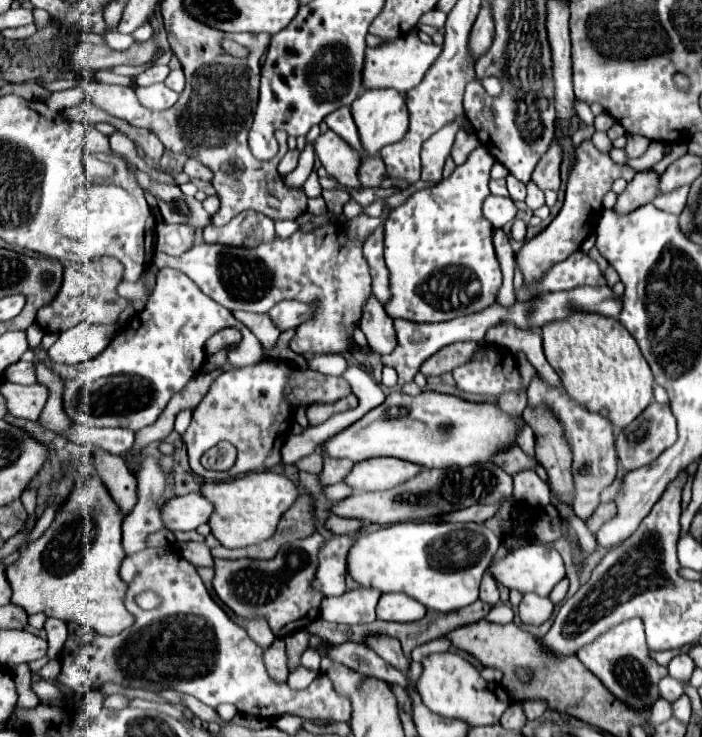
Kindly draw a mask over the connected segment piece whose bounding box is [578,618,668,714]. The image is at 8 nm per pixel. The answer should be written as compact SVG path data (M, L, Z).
M638 618L614 626L610 632L600 636L594 644L584 646L578 652L578 658L618 700L622 700L632 710L646 714L650 714L654 702L660 698L658 682L668 674L664 666L656 664L650 658L644 640L644 626Z

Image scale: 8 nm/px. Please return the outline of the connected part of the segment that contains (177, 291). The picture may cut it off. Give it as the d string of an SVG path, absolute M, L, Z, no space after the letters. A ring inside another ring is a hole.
M162 268L156 274L156 286L146 308L124 326L124 330L102 354L98 354L98 358L72 366L56 364L50 362L48 352L40 348L40 326L32 324L26 330L26 338L30 350L36 352L36 362L44 364L62 378L64 412L72 422L96 428L130 428L138 432L144 426L154 424L168 400L200 372L206 360L204 342L226 326L238 326L242 332L237 349L228 352L228 362L238 367L258 362L262 356L262 344L232 316L230 310L204 296L184 272Z

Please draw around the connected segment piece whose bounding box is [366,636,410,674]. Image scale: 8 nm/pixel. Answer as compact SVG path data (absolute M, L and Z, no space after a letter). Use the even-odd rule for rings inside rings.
M372 636L366 642L372 650L376 650L376 654L380 654L388 664L392 664L396 670L408 674L410 668L410 660L402 654L400 642L396 638L388 638L388 636Z

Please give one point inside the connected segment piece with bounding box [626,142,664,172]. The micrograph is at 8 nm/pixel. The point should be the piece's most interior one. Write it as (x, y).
(655, 153)

